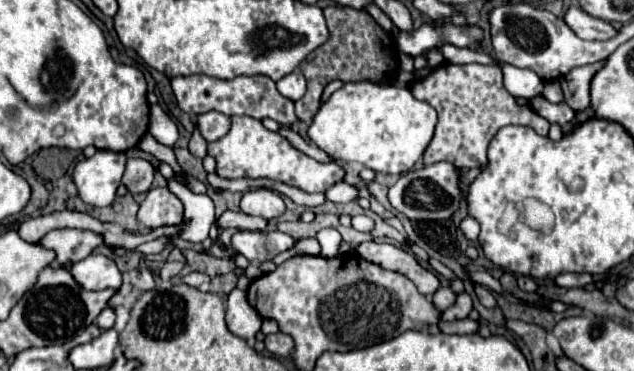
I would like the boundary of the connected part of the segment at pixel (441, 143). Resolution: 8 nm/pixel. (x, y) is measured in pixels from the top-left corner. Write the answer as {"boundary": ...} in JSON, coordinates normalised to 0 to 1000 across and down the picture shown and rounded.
{"boundary":[[[696,173],[683,199],[658,216],[648,232],[658,270],[677,275],[689,307],[692,334],[667,431],[686,442],[692,431],[715,437],[721,453],[768,453],[768,399],[787,345],[822,334],[841,345],[850,367],[863,367],[866,329],[853,318],[834,280],[819,280],[793,232],[793,194],[774,173]]]}

